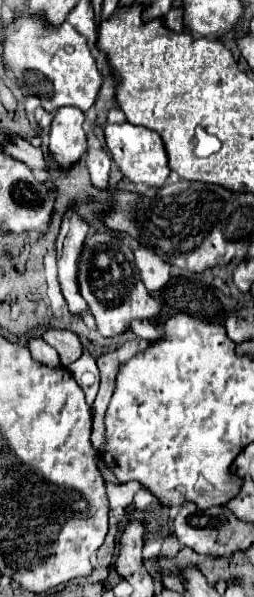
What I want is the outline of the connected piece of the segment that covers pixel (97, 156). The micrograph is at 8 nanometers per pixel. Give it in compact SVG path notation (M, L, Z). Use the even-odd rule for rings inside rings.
M92 148L86 152L86 166L90 170L91 183L100 190L108 188L110 164L112 164L112 158L104 148Z

